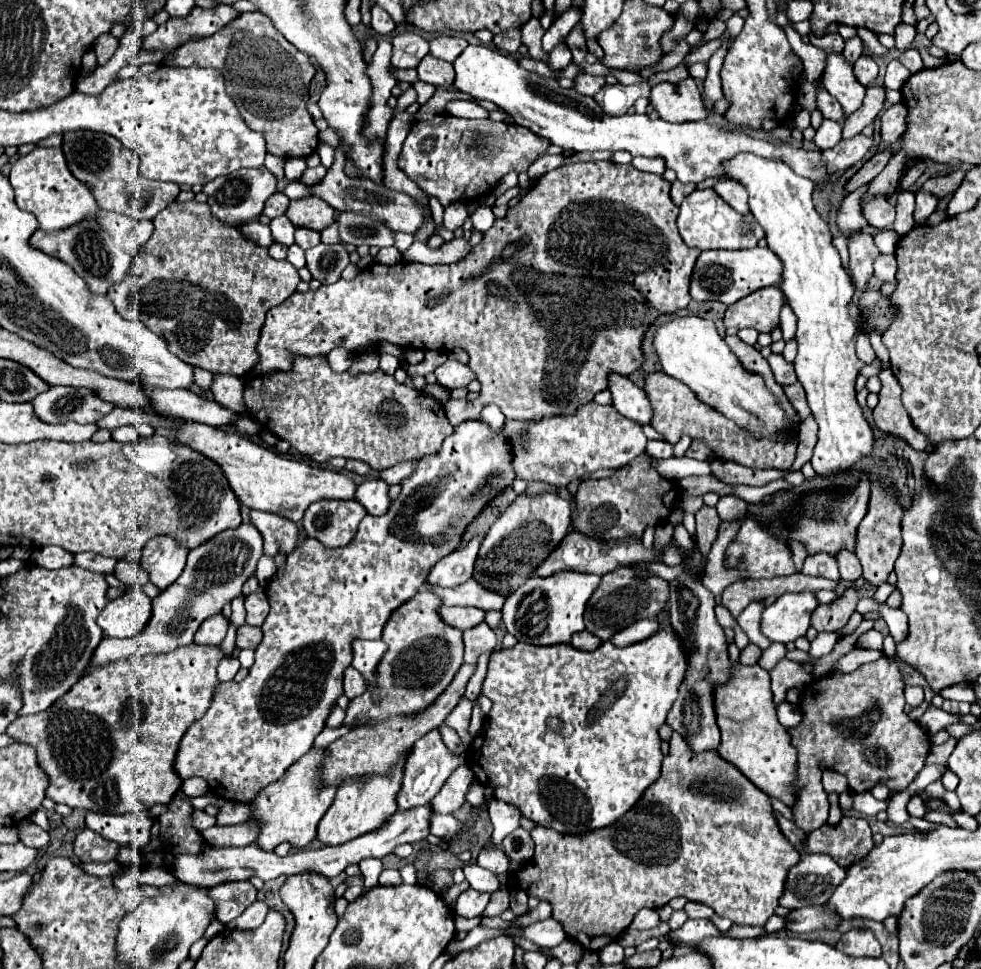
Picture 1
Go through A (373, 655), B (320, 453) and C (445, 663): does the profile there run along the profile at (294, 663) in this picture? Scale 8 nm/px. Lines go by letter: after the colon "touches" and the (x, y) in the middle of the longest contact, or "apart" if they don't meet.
A: touches (359, 639)
B: touches (440, 447)
C: touches (397, 608)

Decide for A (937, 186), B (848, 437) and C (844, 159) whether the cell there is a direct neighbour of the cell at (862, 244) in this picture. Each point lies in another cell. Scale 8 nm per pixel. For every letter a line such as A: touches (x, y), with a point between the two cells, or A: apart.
A: apart
B: touches (853, 284)
C: apart

